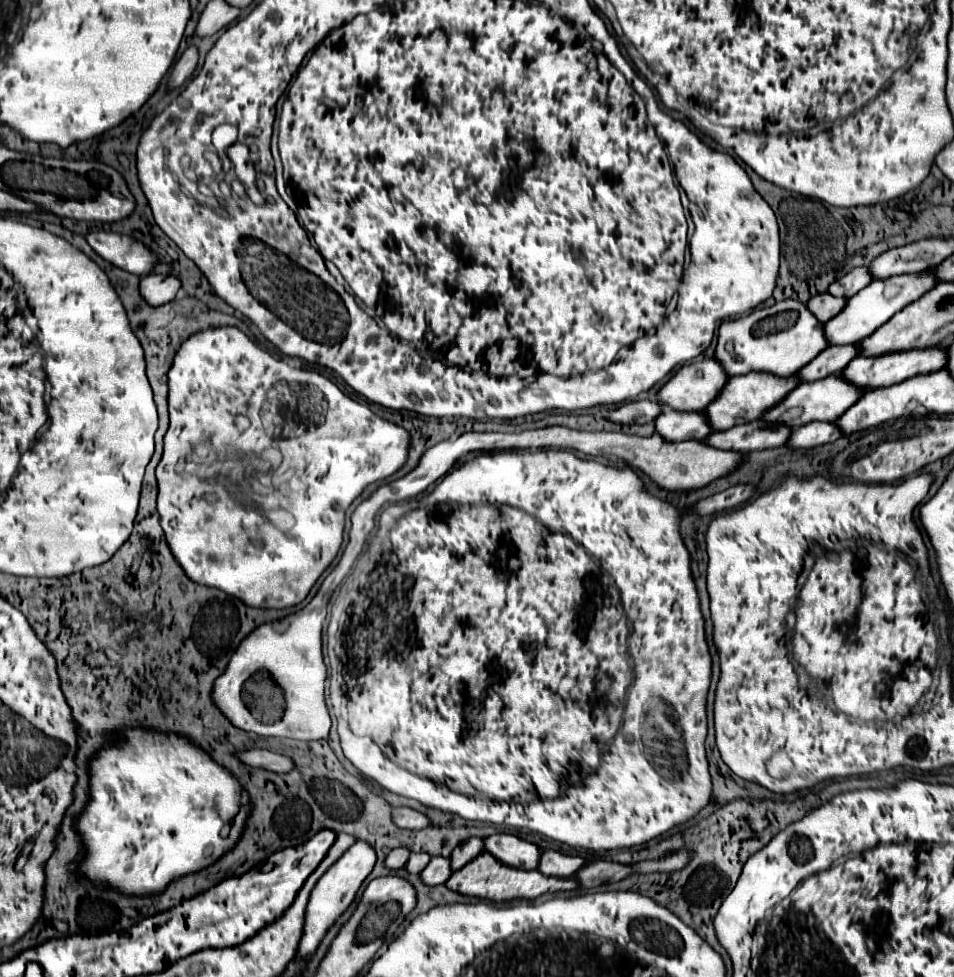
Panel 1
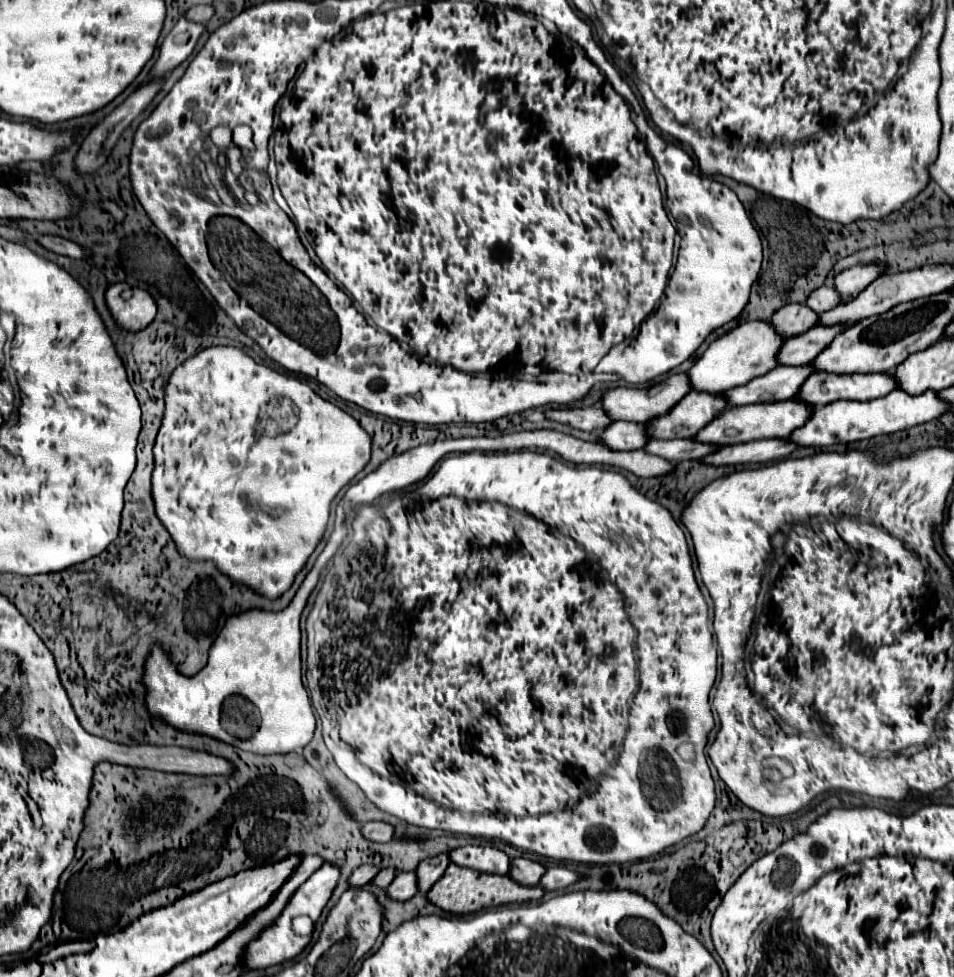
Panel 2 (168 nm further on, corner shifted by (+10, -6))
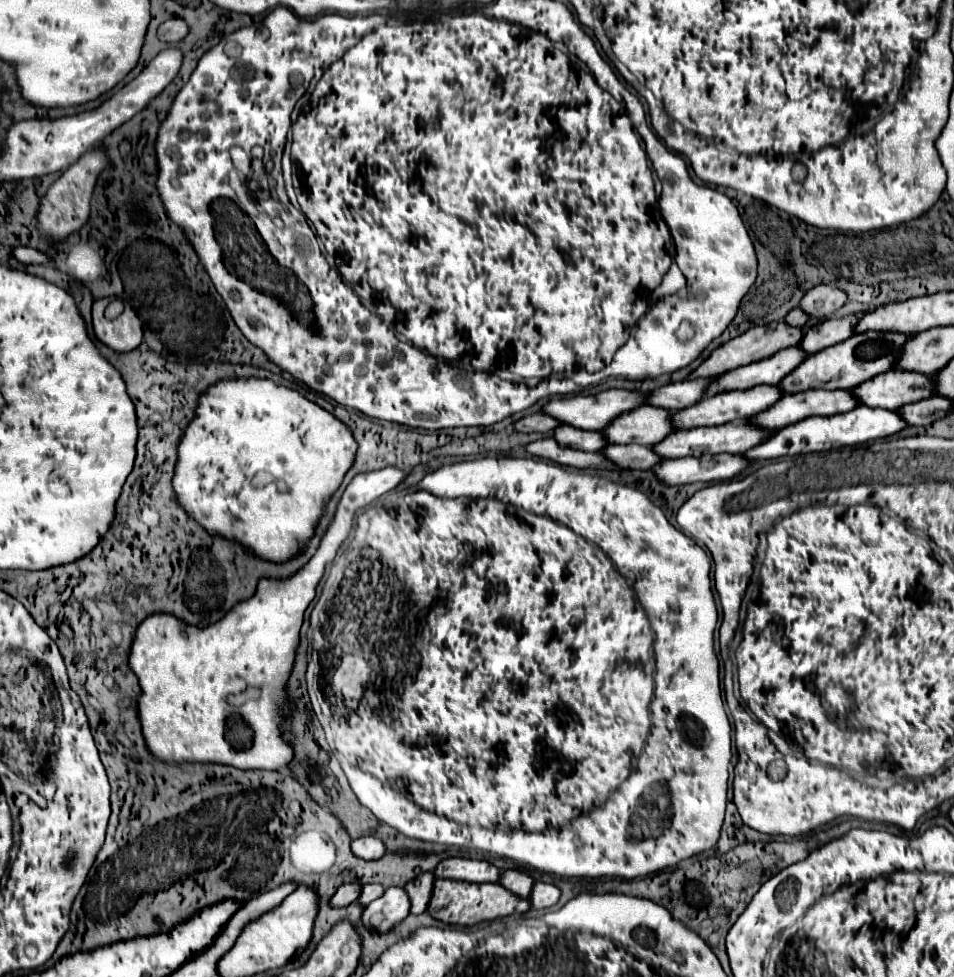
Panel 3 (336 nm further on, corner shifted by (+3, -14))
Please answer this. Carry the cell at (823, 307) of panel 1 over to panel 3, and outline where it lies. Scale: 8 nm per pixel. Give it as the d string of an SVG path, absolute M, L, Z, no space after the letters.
M776 321L776 323L768 323L764 327L754 327L754 329L748 329L746 333L734 337L732 341L720 345L690 377L714 377L714 375L722 375L726 371L732 371L736 367L742 367L742 365L748 365L748 363L754 363L754 361L760 361L760 359L766 359L770 355L774 355L776 351L782 351L786 347L792 347L792 345L798 345L804 337L804 331L800 327L792 327L788 325L786 321Z

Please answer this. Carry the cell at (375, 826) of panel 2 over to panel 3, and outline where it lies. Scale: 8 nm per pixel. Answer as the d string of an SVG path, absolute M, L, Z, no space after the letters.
M376 835L360 837L360 839L352 841L352 851L354 851L356 857L370 861L370 859L380 859L386 853L386 845Z

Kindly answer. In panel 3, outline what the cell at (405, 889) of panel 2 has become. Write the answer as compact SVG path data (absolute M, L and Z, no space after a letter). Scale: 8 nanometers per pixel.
M388 887L384 895L364 909L364 925L374 931L390 931L410 915L410 899L404 887Z

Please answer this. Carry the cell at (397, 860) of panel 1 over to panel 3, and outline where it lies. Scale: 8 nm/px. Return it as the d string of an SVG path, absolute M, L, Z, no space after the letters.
M346 883L336 891L336 895L332 897L330 905L332 907L346 907L346 905L354 903L360 897L360 891L362 891L360 883Z

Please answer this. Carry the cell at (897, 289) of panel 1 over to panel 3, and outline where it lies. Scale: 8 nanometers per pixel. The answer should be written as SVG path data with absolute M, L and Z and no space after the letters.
M798 345L788 347L768 359L760 359L758 363L750 363L748 367L738 367L736 371L728 371L720 375L706 395L714 395L718 391L730 391L730 389L756 387L760 383L780 383L804 359L806 359L806 351L802 351L802 347Z

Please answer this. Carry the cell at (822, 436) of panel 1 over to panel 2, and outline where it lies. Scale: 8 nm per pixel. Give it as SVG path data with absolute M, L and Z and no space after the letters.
M763 439L763 441L749 441L739 445L727 445L717 451L717 455L709 455L703 459L705 465L743 465L743 463L767 463L773 459L783 459L793 453L797 445L787 439Z

